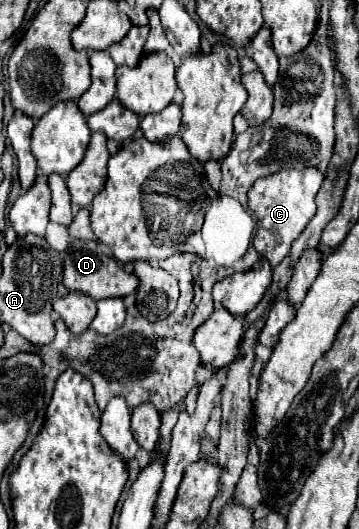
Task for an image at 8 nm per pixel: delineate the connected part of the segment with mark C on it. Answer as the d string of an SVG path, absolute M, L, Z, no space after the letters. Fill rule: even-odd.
M318 167L282 169L280 173L258 179L248 191L248 205L258 215L258 229L252 243L272 267L288 255L292 241L300 237L310 219L316 215L316 193L320 191L322 181L324 173Z

